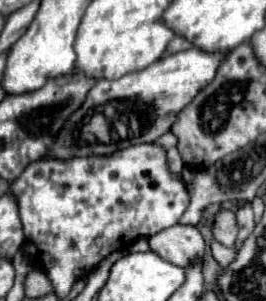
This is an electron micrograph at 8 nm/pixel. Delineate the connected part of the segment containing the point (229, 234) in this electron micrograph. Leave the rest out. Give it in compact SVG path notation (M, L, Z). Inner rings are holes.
M220 212L214 218L214 226L212 226L212 236L214 240L218 240L220 244L232 248L238 236L238 224L236 224L236 216L232 212Z

